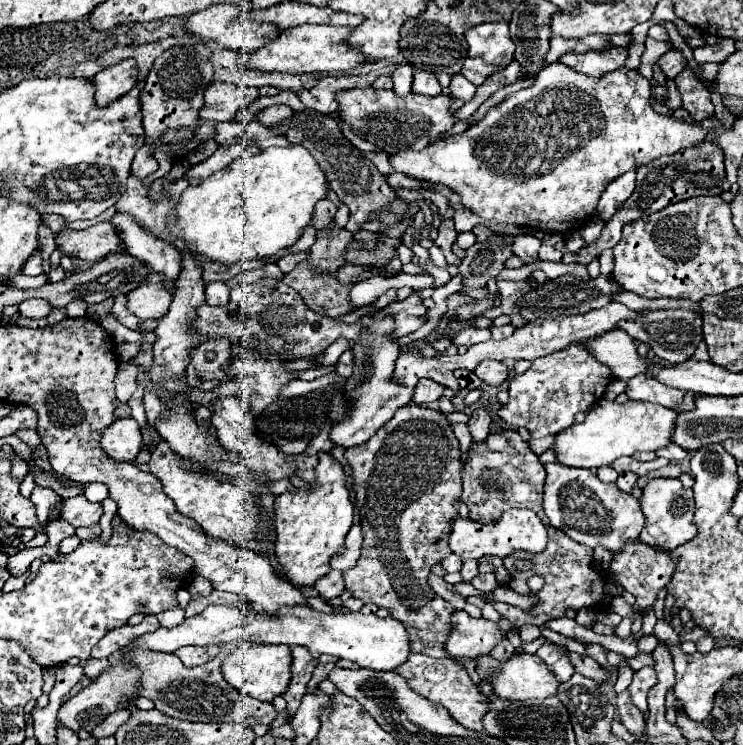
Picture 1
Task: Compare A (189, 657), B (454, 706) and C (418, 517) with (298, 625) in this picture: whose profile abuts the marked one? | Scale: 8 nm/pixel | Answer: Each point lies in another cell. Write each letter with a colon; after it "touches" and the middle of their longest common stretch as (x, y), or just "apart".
A: touches (197, 645)
B: touches (405, 662)
C: touches (405, 629)

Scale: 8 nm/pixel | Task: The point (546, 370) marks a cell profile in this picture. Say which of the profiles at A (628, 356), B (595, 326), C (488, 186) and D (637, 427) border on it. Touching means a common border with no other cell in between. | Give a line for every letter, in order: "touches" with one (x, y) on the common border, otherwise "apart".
A: touches (598, 361)
B: touches (558, 349)
C: apart
D: touches (594, 403)

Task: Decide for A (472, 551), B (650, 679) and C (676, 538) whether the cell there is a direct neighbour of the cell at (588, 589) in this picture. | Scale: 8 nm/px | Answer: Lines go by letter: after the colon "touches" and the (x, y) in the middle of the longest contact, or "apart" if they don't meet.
A: touches (548, 538)
B: apart
C: apart

